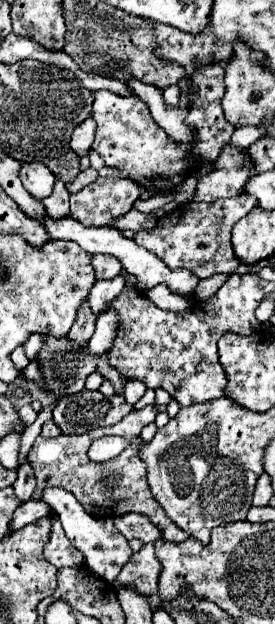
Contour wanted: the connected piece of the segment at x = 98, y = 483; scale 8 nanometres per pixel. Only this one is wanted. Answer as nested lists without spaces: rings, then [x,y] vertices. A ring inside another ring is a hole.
[[[146,406],[144,410],[130,412],[122,422],[118,422],[114,426],[96,428],[82,436],[66,436],[66,434],[56,436],[56,438],[38,436],[28,452],[28,462],[34,468],[34,476],[38,482],[32,498],[40,500],[40,492],[44,492],[44,488],[58,486],[58,488],[72,492],[76,496],[76,500],[80,500],[84,510],[96,518],[108,518],[110,514],[122,516],[128,512],[144,514],[150,518],[152,524],[156,524],[156,528],[160,528],[164,540],[184,542],[188,538],[188,534],[184,530],[180,530],[176,524],[172,524],[172,520],[164,514],[162,506],[152,496],[148,482],[146,482],[146,468],[136,452],[136,446],[128,446],[120,456],[106,460],[106,462],[92,462],[88,458],[88,448],[94,440],[104,438],[108,434],[118,434],[122,438],[136,438],[146,424],[154,422],[156,414],[158,414],[156,406]]]

